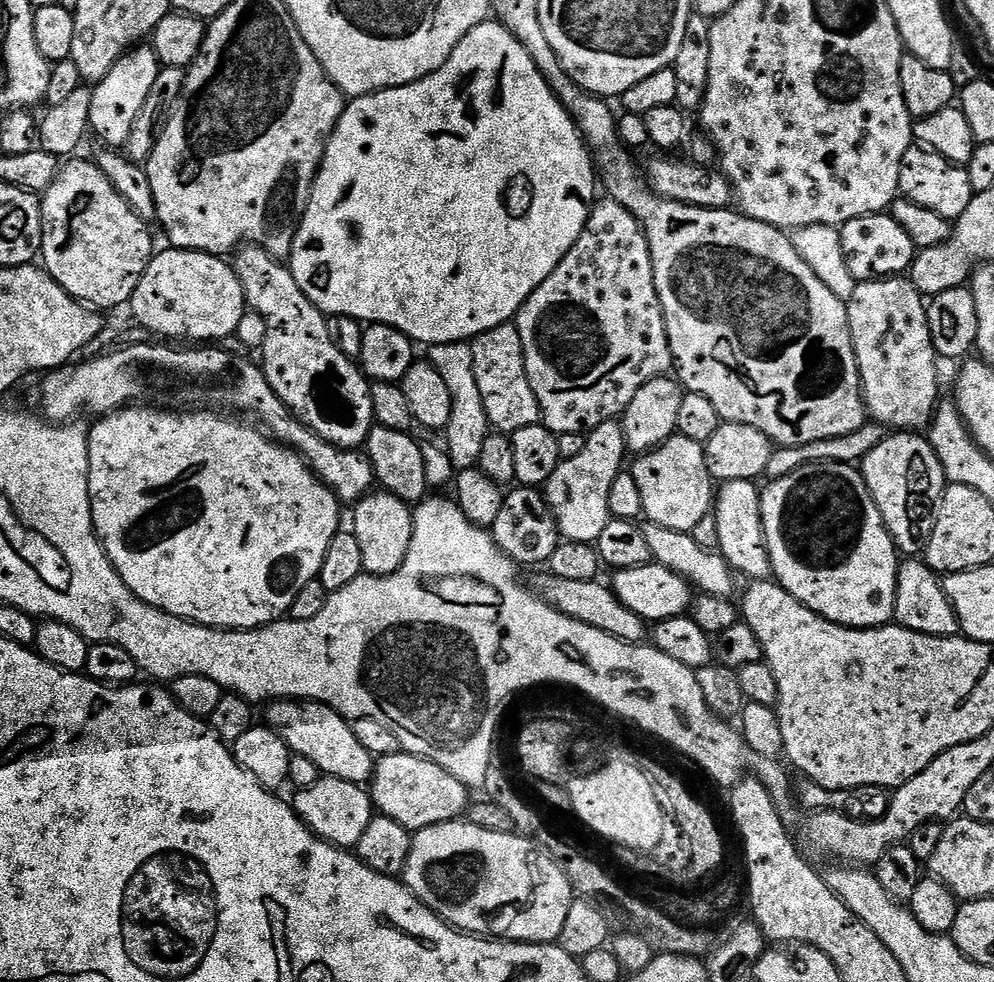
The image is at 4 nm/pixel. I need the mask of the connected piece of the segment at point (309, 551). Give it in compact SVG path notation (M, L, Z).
M129 406L99 417L95 421L96 425L91 425L88 434L88 489L92 524L96 527L100 545L104 547L109 562L115 566L124 585L142 602L169 612L171 616L193 620L196 624L205 624L207 628L229 630L265 628L267 624L287 617L294 598L298 598L298 590L302 590L306 582L319 577L326 550L330 550L330 542L334 542L336 533L342 528L342 502L309 468L304 457L269 438L259 427L251 428L250 425L239 424L236 420L239 419L211 410L184 410L177 414L155 406Z

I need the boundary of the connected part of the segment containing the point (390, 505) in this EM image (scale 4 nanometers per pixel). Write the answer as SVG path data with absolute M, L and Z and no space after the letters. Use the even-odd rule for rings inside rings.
M373 490L354 505L356 513L352 516L352 531L358 538L362 549L362 566L369 576L389 576L394 574L406 562L406 554L412 541L413 509L394 494L383 490Z

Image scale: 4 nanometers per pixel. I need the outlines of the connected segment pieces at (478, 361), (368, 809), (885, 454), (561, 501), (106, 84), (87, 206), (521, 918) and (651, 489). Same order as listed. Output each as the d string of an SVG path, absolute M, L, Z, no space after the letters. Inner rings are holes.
M509 322L478 335L471 342L474 359L474 378L482 393L489 425L497 431L510 436L525 426L541 421L540 407L526 378L525 356L522 350L521 335L515 323Z
M321 775L320 780L314 782L314 786L301 788L295 795L296 797L291 797L290 803L293 810L300 815L300 821L312 833L320 837L327 844L333 844L335 848L343 848L345 850L355 849L358 838L362 838L362 834L366 831L366 826L370 826L374 815L374 805L369 789L354 782L342 782L342 778Z
M896 430L866 454L859 465L866 486L882 514L882 522L896 543L897 553L919 557L930 542L936 508L946 487L942 462L923 435L912 430Z
M616 420L602 422L584 436L584 445L575 458L561 460L542 486L544 501L554 514L561 537L570 542L595 545L596 539L606 530L610 514L610 486L625 467L624 456L628 447L624 441L623 423Z
M137 46L128 49L118 62L92 88L92 101L90 102L90 128L100 139L101 145L109 149L120 150L127 145L130 138L130 130L142 114L142 106L146 103L146 97L150 95L150 89L154 86L155 80L161 70L160 59L154 54L150 46Z
M69 159L61 167L54 182L50 182L50 186L42 194L42 238L39 250L42 260L44 256L42 267L54 278L54 282L58 282L58 286L62 286L62 290L66 290L66 294L93 310L116 308L119 304L127 305L146 266L152 261L152 232L148 229L149 225L131 209L126 199L118 194L107 180L106 174L91 159L76 159Z
M463 819L447 820L445 824L435 824L429 828L419 829L412 837L410 858L406 862L406 870L402 880L426 907L437 912L452 928L463 930L474 936L507 940L518 944L550 944L559 941L562 934L562 925L566 923L566 914L569 912L574 899L572 886L566 873L561 870L556 861L535 840L528 840L526 837L512 832L498 834L494 830L478 830L478 826L467 823Z
M677 434L633 460L636 461L630 464L630 471L634 482L638 482L643 519L647 523L691 534L694 526L713 511L714 481L706 466L704 445Z

